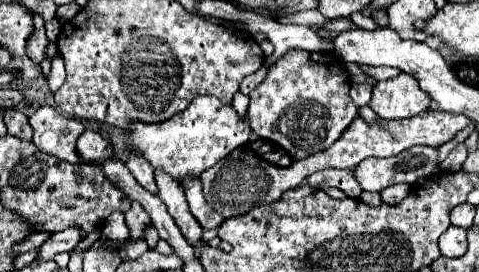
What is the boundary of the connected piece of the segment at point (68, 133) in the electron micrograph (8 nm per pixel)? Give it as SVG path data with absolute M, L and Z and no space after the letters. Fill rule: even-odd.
M40 107L34 115L30 115L30 125L34 129L32 143L38 151L50 153L60 161L82 163L76 155L76 139L86 129L82 121L64 117L52 107Z

